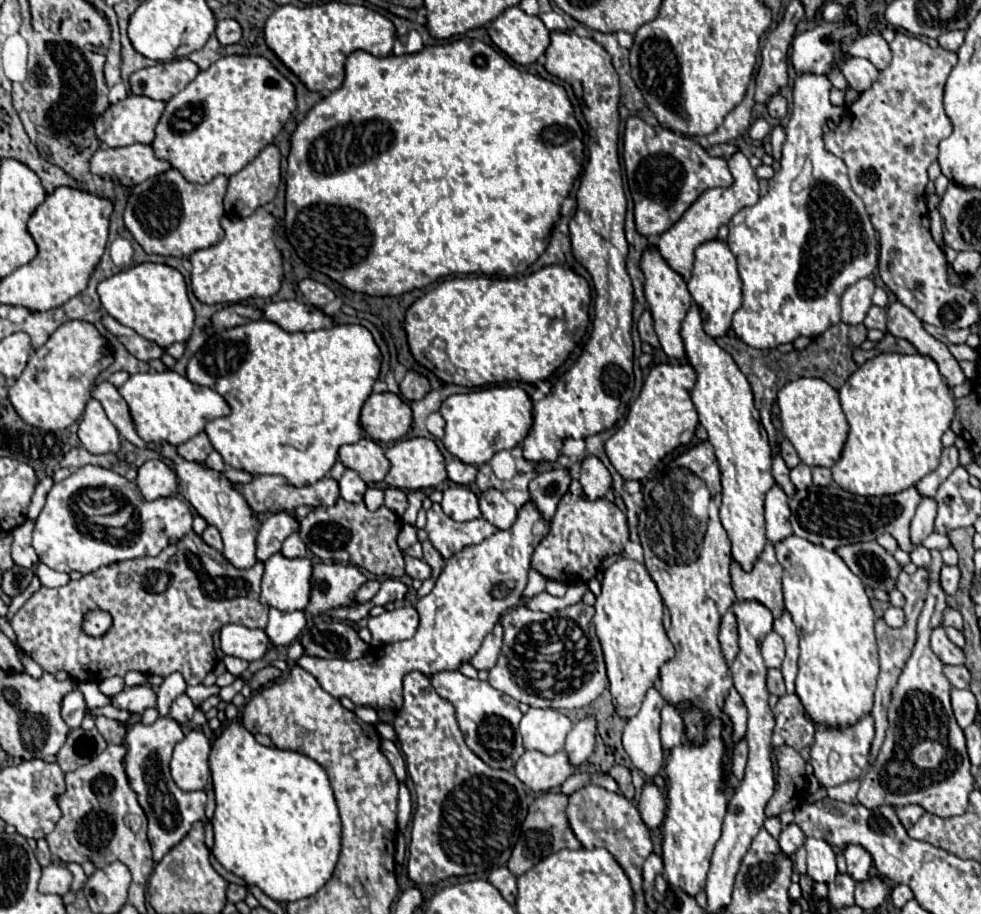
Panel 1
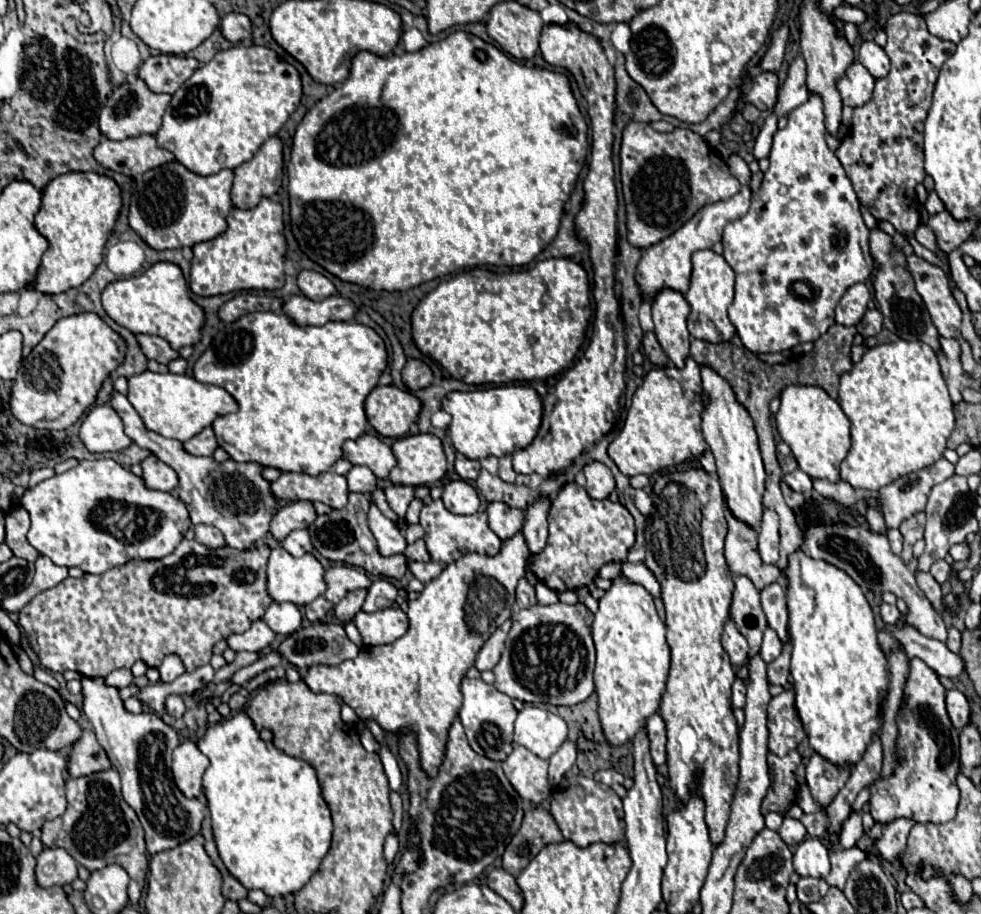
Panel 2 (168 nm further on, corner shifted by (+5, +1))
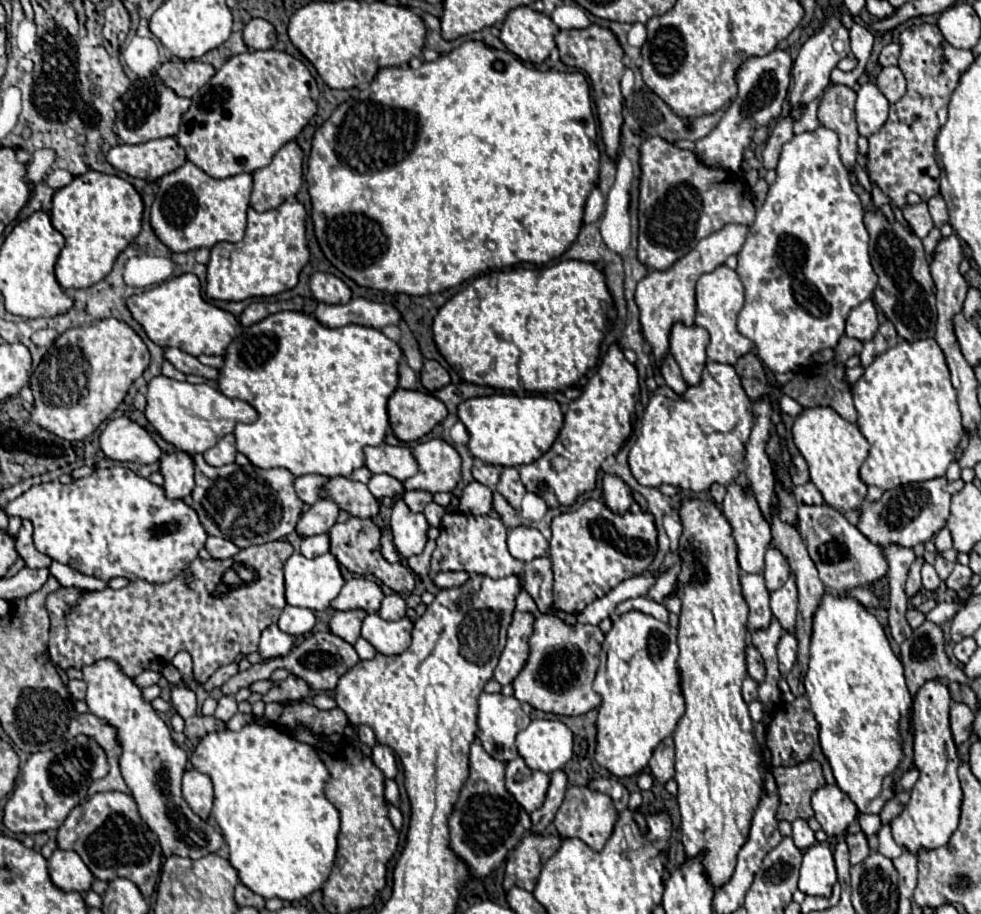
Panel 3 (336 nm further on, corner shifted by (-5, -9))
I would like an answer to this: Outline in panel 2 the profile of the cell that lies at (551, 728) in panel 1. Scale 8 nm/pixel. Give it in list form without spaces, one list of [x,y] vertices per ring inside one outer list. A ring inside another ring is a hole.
[[[526,706],[514,722],[514,744],[528,748],[538,758],[548,760],[566,740],[566,722],[544,708]]]

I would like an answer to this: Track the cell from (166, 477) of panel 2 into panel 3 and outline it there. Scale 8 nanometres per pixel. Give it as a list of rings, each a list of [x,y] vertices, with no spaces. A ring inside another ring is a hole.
[[[186,452],[164,454],[160,458],[160,474],[164,476],[166,498],[186,498],[194,488],[194,464]]]

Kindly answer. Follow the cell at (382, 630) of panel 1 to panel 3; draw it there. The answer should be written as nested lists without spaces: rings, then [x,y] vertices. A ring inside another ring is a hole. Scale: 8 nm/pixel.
[[[368,614],[362,624],[362,638],[380,654],[402,654],[412,642],[412,622],[408,618],[388,622],[378,614]]]

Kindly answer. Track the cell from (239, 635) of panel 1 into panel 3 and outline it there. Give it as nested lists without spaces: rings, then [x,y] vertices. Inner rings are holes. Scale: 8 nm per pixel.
[[[272,624],[262,632],[258,652],[264,660],[268,660],[268,658],[276,658],[276,656],[286,656],[292,646],[294,646],[294,636],[282,632],[276,624]]]

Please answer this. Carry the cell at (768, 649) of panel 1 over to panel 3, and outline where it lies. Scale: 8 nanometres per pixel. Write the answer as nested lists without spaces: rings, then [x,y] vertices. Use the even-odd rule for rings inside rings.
[[[782,634],[778,646],[778,662],[780,662],[780,674],[786,676],[790,668],[796,662],[796,636],[794,634]]]

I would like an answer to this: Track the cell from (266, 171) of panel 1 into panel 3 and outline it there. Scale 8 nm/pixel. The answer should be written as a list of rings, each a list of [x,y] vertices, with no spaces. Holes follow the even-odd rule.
[[[296,142],[284,144],[278,154],[272,158],[272,162],[252,174],[254,186],[252,186],[252,196],[250,196],[250,208],[258,212],[266,212],[272,208],[278,208],[282,202],[292,198],[300,186],[302,186],[302,150]]]

